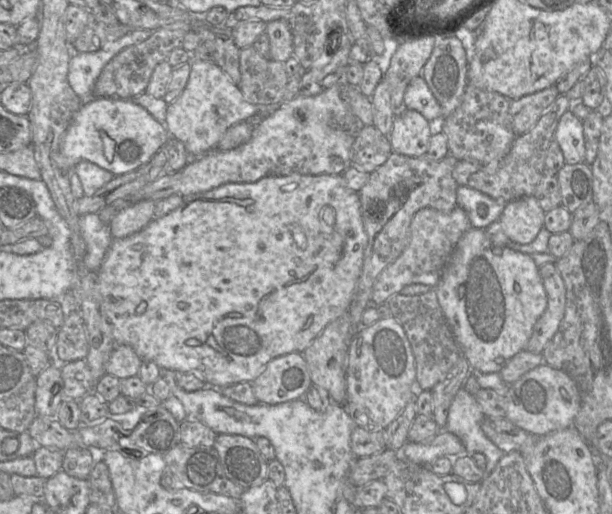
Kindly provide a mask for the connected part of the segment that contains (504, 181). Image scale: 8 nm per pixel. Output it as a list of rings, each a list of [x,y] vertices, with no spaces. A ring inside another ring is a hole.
[[[559,94],[531,130],[516,136],[510,151],[504,158],[487,165],[477,161],[458,161],[452,172],[453,178],[459,186],[473,188],[497,201],[509,203],[516,199],[533,196],[543,177],[547,150],[554,139],[558,122],[569,107],[570,100],[564,94]]]

